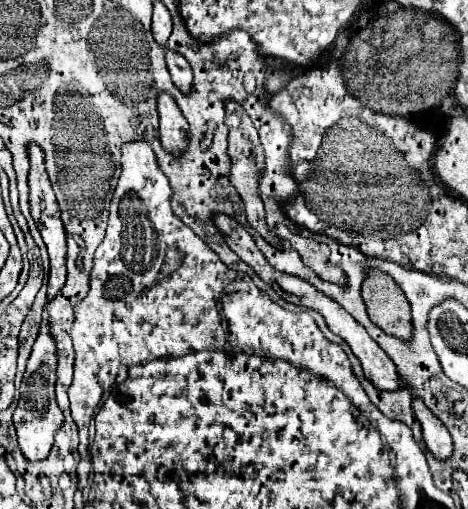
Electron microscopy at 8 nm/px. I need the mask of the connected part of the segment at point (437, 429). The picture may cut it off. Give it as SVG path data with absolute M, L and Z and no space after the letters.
M420 398L412 400L412 410L422 424L422 434L428 450L436 458L446 460L452 454L452 436L446 432L446 426L430 412L430 408L426 408L426 404Z

